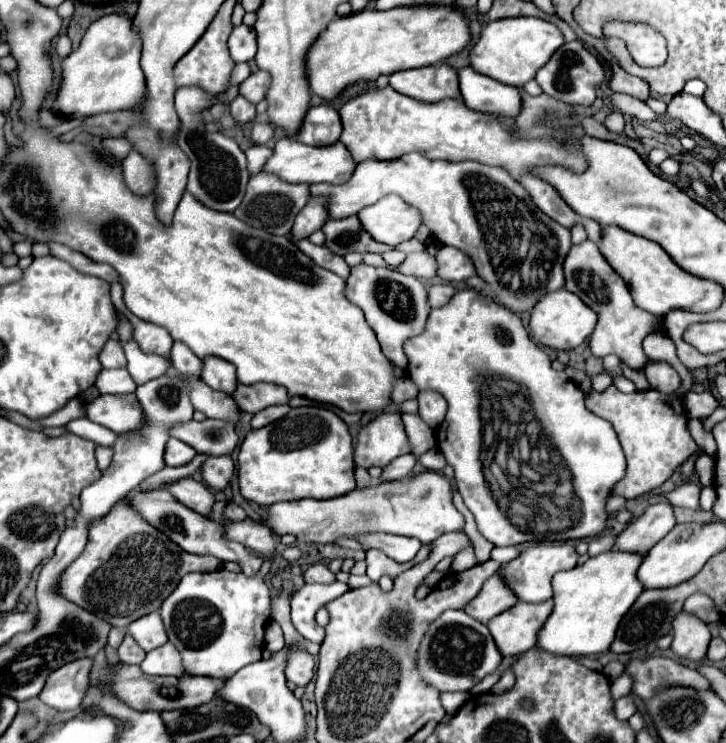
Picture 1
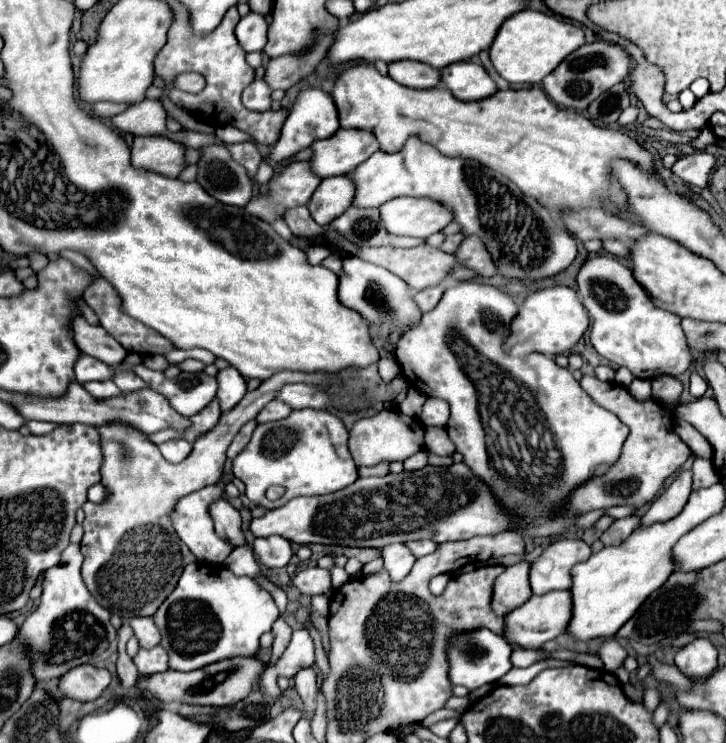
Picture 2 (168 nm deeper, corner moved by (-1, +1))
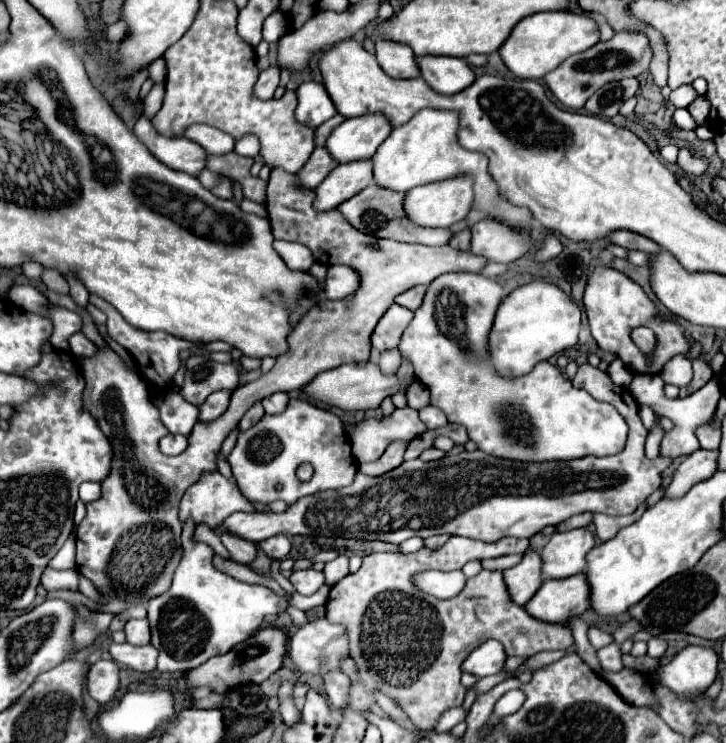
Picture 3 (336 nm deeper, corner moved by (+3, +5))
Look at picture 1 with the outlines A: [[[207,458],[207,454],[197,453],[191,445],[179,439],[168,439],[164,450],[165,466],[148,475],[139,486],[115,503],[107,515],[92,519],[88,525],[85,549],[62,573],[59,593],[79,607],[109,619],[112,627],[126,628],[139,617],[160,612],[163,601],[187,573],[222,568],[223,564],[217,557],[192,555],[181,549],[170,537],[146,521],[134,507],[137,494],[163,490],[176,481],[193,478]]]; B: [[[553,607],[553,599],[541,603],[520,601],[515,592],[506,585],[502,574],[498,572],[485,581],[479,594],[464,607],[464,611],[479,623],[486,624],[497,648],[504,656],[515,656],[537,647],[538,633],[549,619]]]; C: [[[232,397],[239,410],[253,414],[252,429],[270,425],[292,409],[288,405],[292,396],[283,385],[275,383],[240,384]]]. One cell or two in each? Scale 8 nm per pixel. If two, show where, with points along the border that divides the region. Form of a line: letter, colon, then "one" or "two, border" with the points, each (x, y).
A: two, border (197, 453), (187, 464), (165, 466)
B: two, border (519, 601), (503, 612), (496, 614), (486, 624)
C: two, border (287, 404), (267, 406), (253, 414)

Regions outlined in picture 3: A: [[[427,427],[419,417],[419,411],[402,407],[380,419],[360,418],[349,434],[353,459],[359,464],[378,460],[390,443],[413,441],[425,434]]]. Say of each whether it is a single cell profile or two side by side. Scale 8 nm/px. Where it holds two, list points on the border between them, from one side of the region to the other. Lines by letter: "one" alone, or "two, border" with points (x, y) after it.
A: one

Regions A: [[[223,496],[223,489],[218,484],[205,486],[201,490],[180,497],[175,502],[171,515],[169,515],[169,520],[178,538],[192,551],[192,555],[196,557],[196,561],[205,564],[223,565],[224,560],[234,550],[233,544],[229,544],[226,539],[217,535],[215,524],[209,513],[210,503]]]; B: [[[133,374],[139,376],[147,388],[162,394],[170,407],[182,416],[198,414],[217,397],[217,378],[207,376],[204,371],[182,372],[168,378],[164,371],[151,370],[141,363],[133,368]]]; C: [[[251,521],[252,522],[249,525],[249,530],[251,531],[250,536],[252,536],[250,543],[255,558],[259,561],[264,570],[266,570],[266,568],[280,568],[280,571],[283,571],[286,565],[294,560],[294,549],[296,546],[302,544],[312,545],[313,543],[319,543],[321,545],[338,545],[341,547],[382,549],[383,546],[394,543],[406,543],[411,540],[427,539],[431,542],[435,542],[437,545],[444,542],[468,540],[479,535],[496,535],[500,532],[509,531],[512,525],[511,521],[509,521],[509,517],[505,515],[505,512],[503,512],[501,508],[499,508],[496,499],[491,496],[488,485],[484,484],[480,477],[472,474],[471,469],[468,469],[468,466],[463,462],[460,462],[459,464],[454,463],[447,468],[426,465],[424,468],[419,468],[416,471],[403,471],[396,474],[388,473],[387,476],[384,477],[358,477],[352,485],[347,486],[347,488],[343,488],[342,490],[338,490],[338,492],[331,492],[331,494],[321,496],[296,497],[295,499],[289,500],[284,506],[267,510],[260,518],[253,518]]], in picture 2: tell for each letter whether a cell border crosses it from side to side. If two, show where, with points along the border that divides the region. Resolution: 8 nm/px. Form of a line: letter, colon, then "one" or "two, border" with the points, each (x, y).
A: one
B: one
C: two, border (252, 537), (277, 534), (285, 537), (294, 547)

